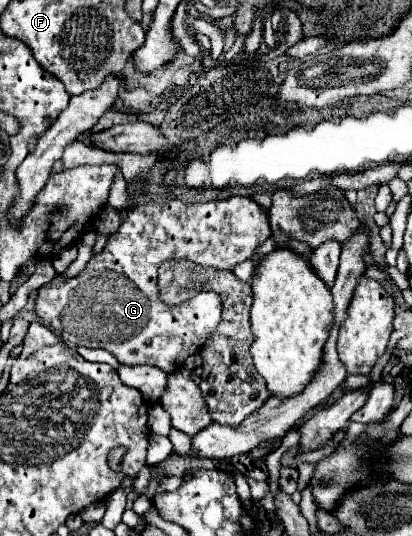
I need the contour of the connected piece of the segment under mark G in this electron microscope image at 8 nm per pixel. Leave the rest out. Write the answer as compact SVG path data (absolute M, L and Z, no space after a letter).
M231 196L227 200L209 200L197 204L183 204L179 198L163 202L137 204L129 210L121 228L109 236L101 254L91 256L85 270L67 282L55 280L43 286L37 296L37 316L43 324L61 334L63 342L77 348L105 348L121 364L153 364L167 372L183 366L185 358L207 342L211 332L221 322L221 298L215 292L199 292L179 306L167 306L157 296L157 268L169 258L187 258L201 266L235 268L239 262L253 256L255 248L271 234L265 210L247 196Z

